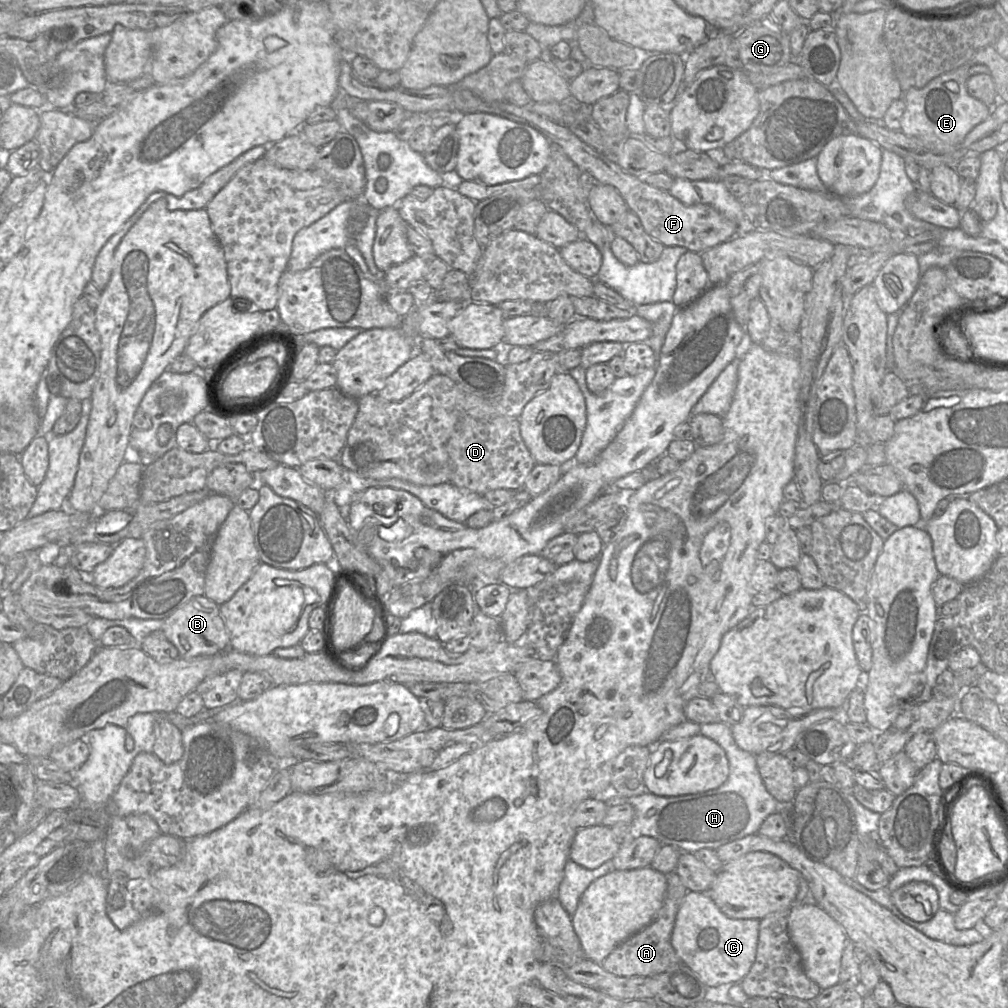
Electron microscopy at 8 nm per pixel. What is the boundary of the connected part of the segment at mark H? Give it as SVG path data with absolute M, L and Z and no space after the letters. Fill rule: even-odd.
M721 721L701 724L700 734L714 740L726 753L729 762L729 776L720 787L702 793L675 797L657 796L651 792L638 796L622 797L611 785L605 791L597 794L594 799L605 802L607 806L631 804L635 810L635 815L630 826L631 832L636 837L650 836L658 840L661 845L671 845L686 853L695 853L704 848L716 850L724 844L756 834L763 821L770 814L775 813L778 807L778 802L767 791L763 783L757 767L756 756L739 748L733 738L731 726Z

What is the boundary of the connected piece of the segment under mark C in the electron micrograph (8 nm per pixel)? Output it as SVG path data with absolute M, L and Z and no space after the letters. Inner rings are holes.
M688 891L677 912L671 943L681 962L694 971L709 988L741 983L750 972L759 940L758 919L726 916L708 893Z

